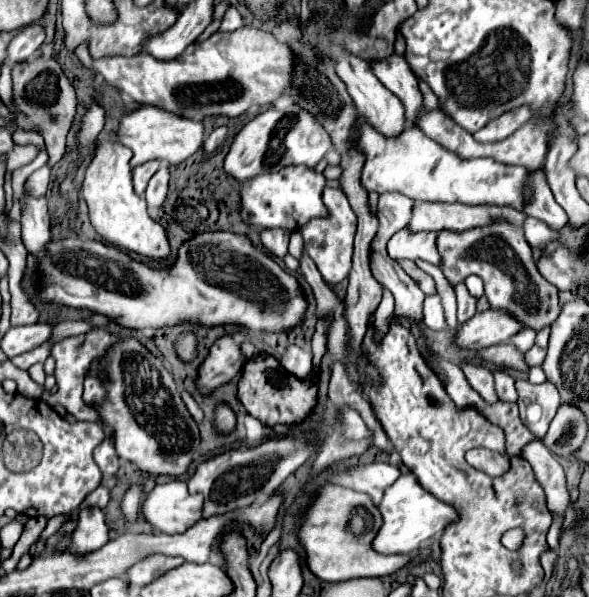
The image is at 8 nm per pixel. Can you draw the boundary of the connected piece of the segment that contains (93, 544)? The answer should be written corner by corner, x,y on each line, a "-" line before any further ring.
92,507
80,513
78,527
70,535
70,547
64,553
84,557
86,553
98,551
106,543
108,543
108,527
104,523
104,513

